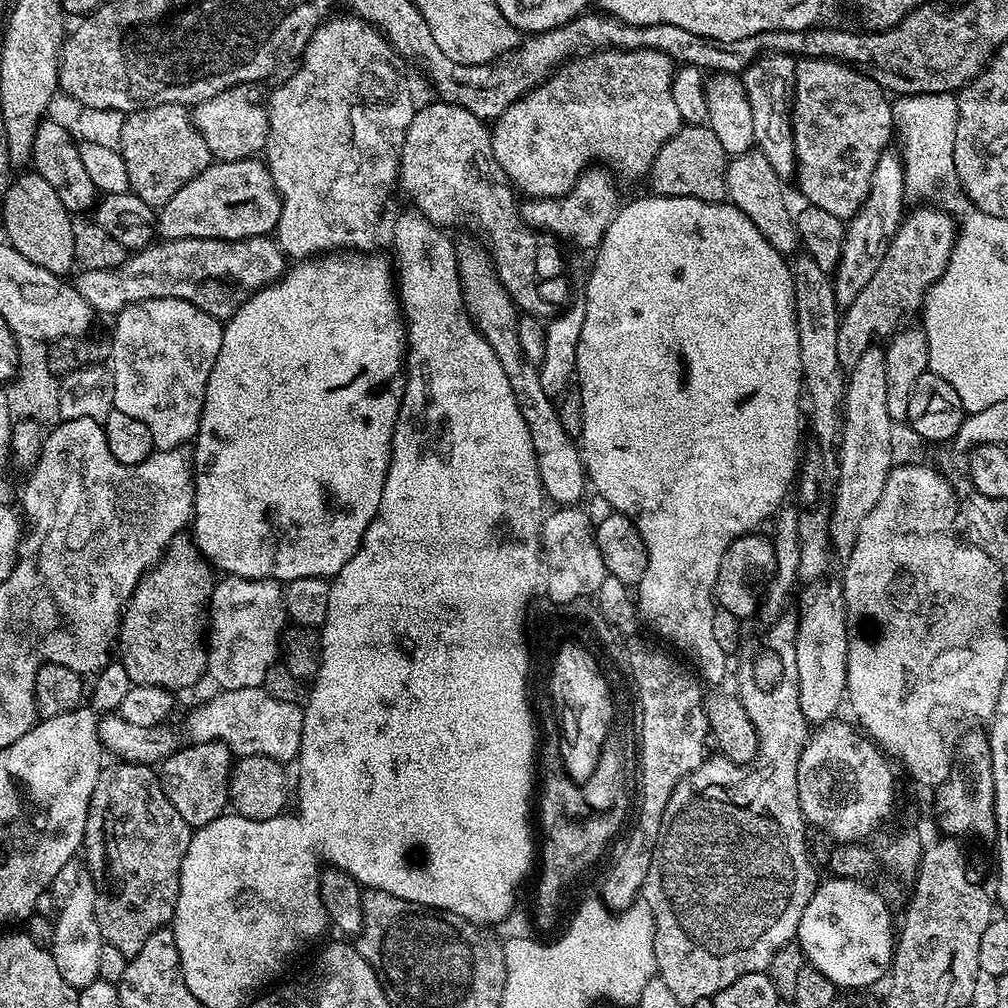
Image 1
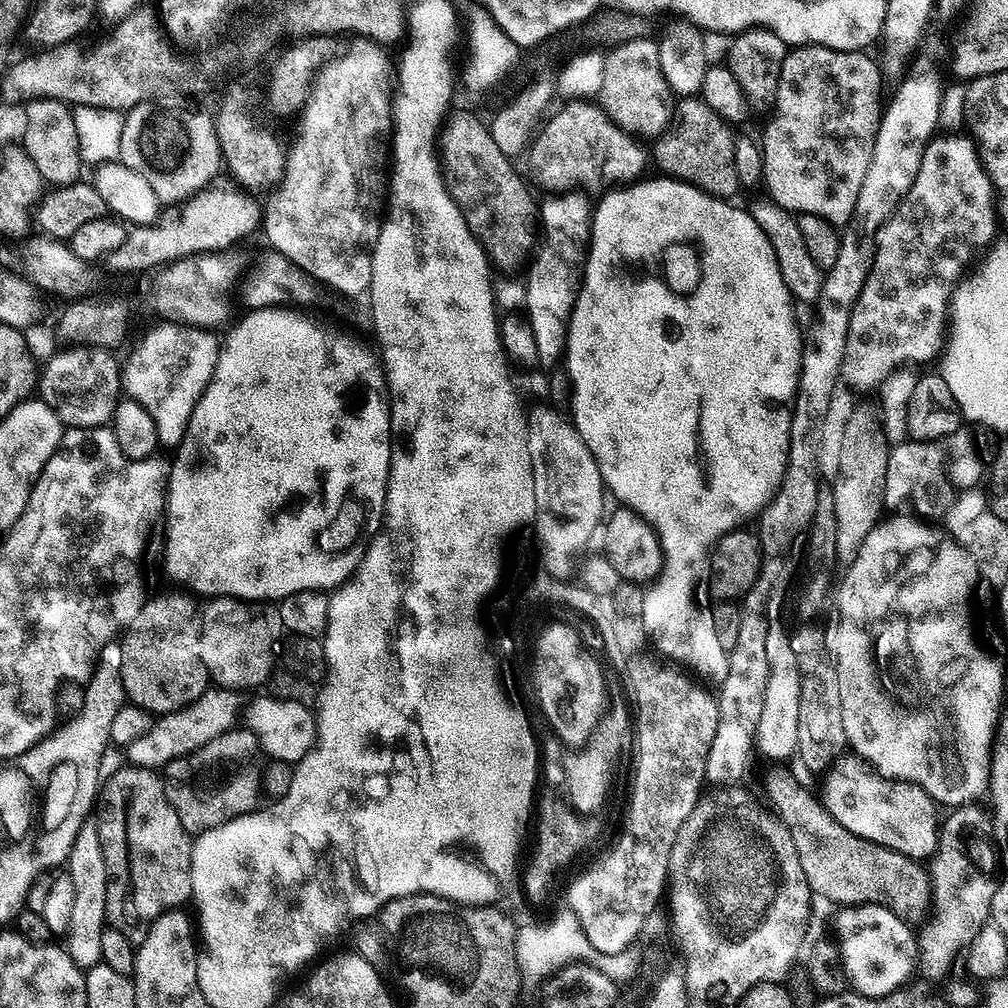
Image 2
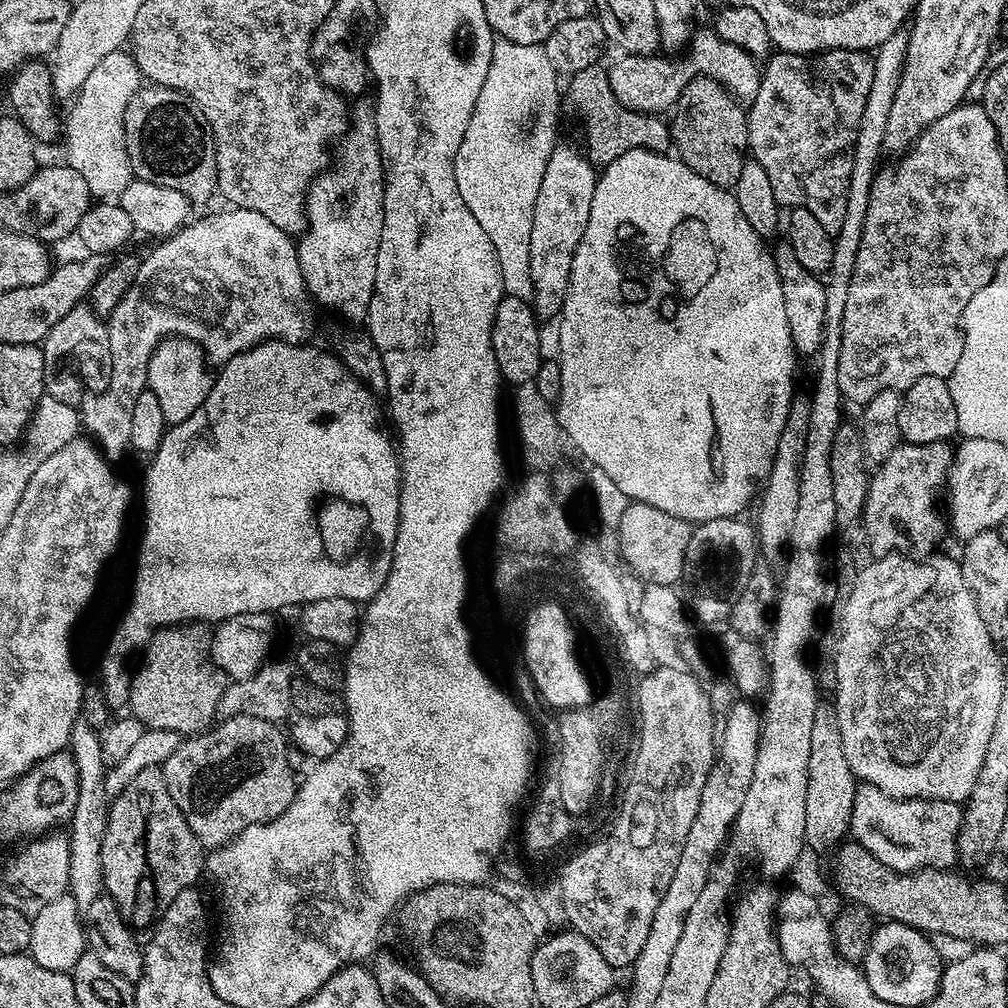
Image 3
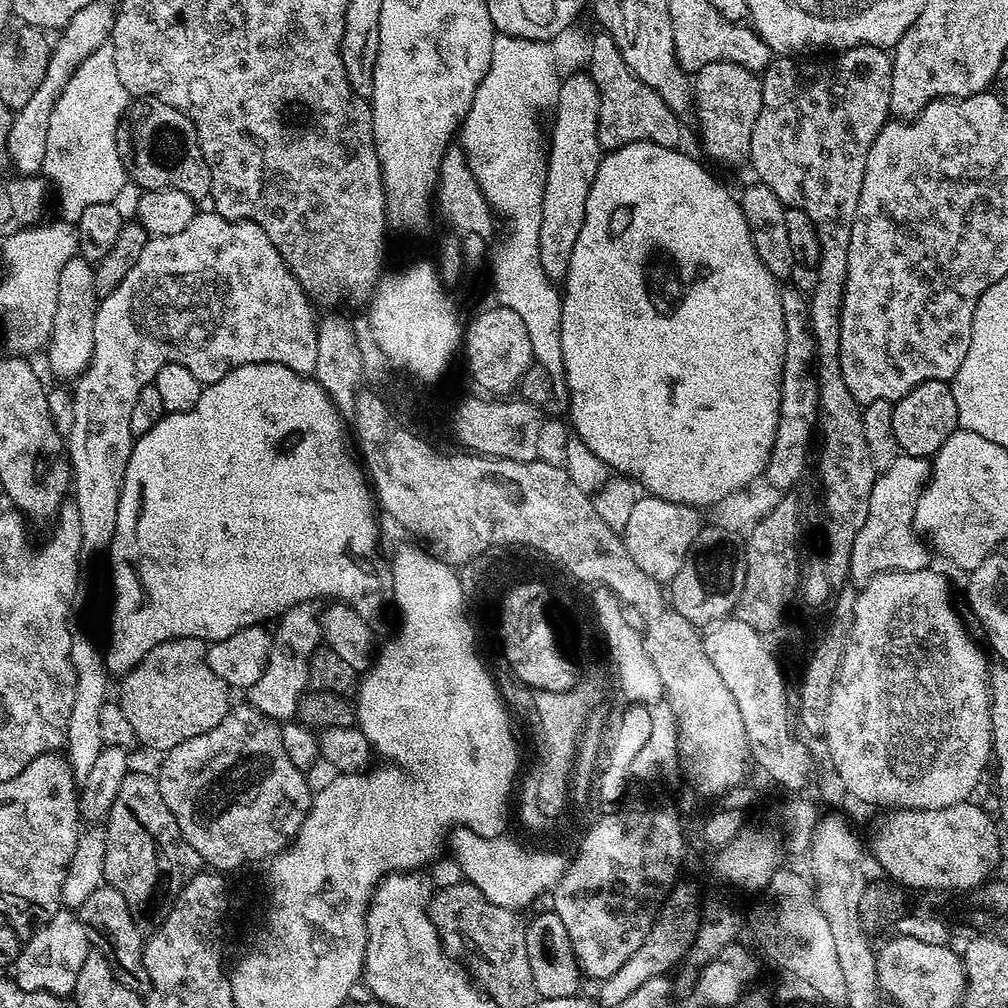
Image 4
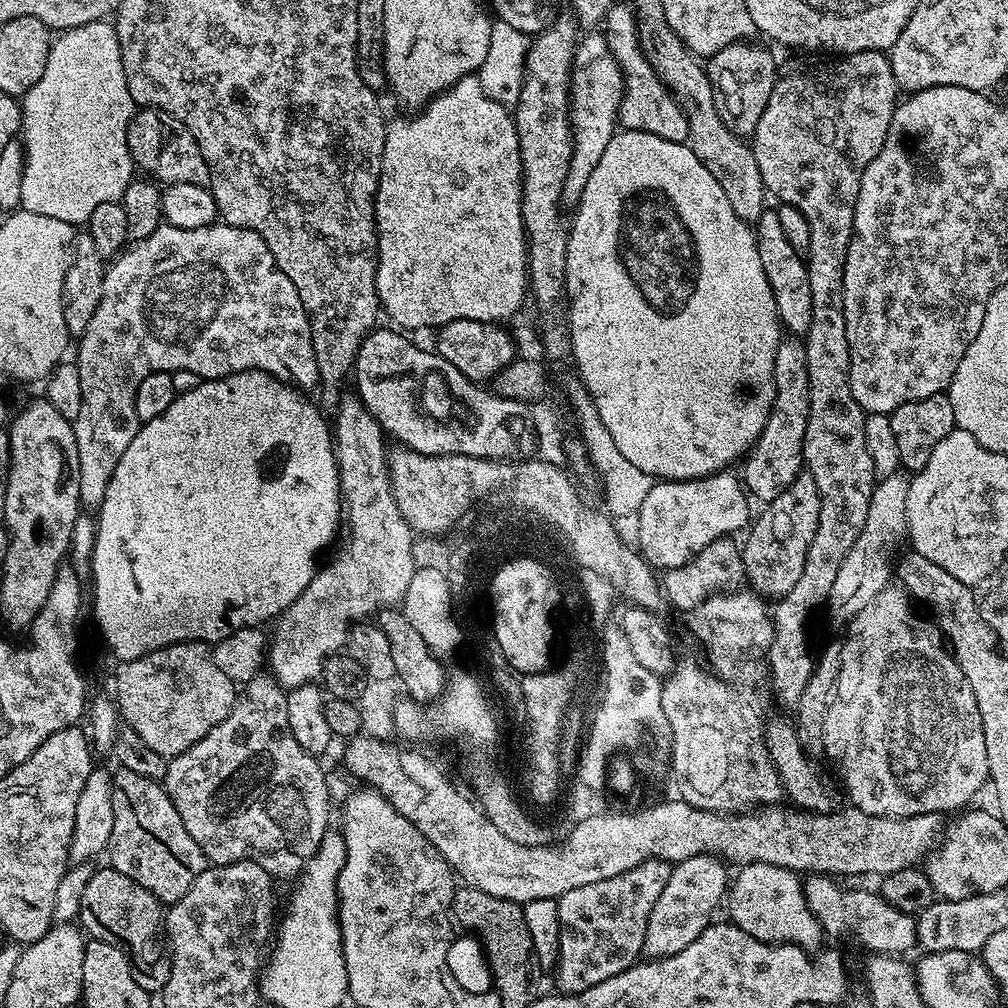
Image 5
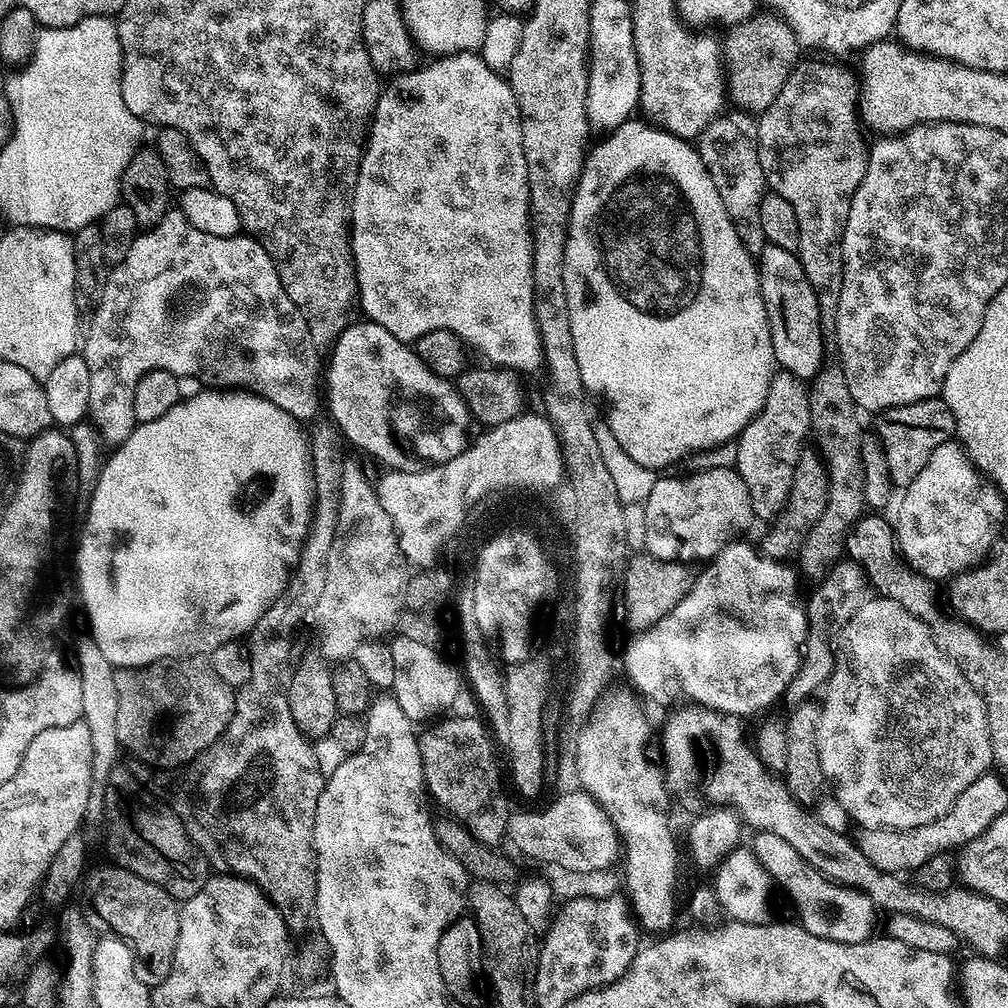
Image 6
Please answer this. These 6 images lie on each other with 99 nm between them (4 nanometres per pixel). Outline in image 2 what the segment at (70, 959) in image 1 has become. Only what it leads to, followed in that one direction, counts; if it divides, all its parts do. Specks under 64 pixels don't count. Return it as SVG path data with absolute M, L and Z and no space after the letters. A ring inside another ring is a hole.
M86 822L80 827L78 838L66 861L66 875L74 882L74 911L70 913L66 935L66 951L69 958L81 970L93 968L101 963L102 934L106 927L106 858L102 858L102 842L98 838L96 824Z

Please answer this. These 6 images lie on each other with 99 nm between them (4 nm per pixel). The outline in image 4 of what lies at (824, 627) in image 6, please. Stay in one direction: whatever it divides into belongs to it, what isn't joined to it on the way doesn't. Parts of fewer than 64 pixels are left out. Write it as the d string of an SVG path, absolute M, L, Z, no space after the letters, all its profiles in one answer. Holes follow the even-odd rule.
M897 454L894 462L884 472L877 475L874 490L870 490L870 514L866 514L866 522L862 525L854 540L853 552L850 554L849 573L851 579L867 582L883 572L909 572L929 567L927 543L914 531L913 520L919 496L932 478L932 465L922 456L905 456Z

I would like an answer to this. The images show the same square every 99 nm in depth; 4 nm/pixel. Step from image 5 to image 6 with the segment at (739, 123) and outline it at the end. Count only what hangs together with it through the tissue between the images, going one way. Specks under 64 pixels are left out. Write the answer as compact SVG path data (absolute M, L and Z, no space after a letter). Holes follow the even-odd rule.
M753 14L746 20L738 24L731 25L727 29L728 37L722 40L722 67L724 70L724 79L726 81L726 96L729 101L732 100L744 112L753 112L759 114L765 112L778 98L778 90L786 86L786 78L796 69L797 64L801 63L802 45L796 41L796 35L790 30L790 26L779 16L775 14L764 14L768 16L759 16Z

